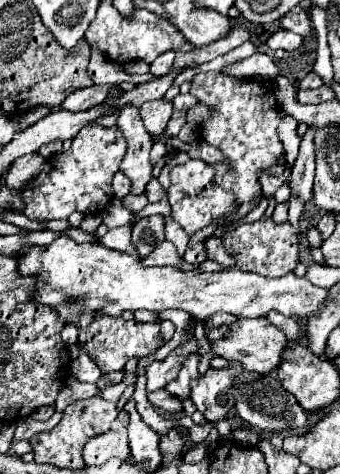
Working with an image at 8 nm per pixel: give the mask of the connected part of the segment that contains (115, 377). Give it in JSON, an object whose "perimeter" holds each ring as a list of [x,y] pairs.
{"perimeter":[[[121,369],[121,371],[115,371],[108,374],[103,375],[99,381],[97,382],[97,386],[99,389],[104,389],[109,384],[113,383],[119,383],[124,378],[124,371]]]}

